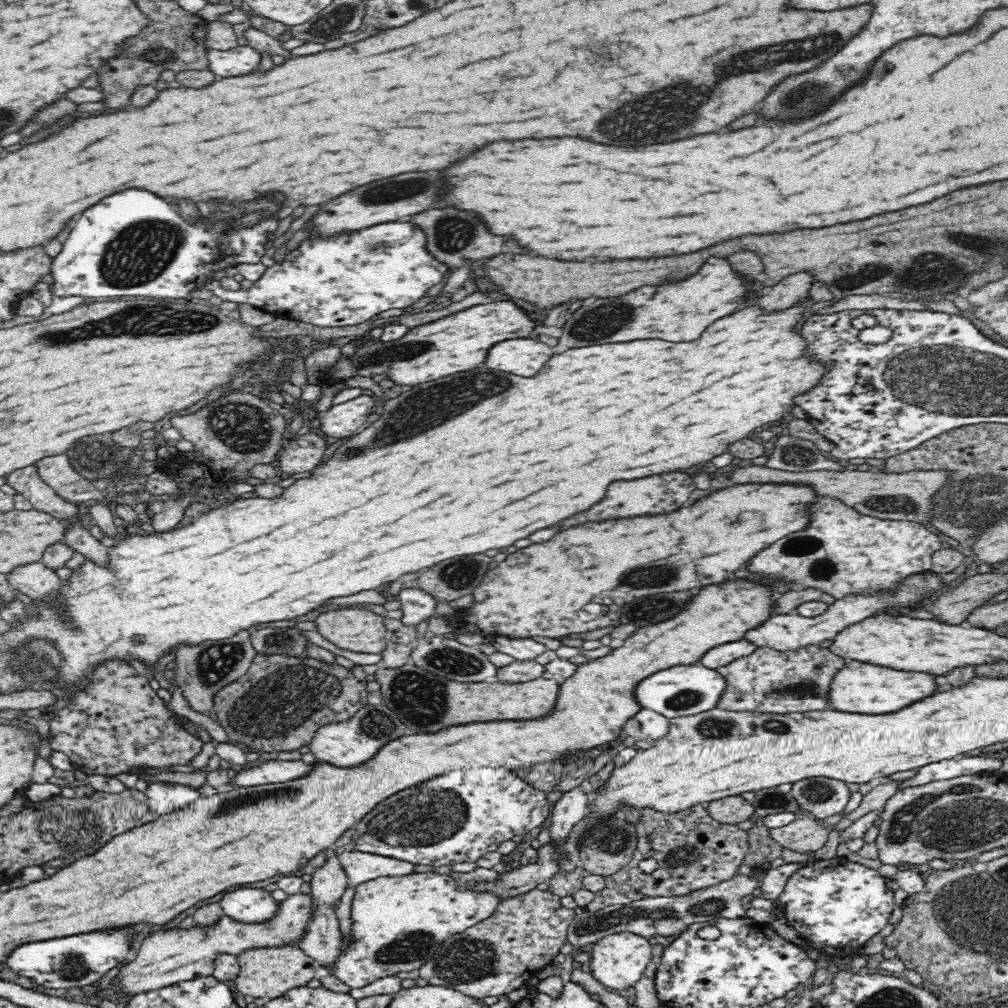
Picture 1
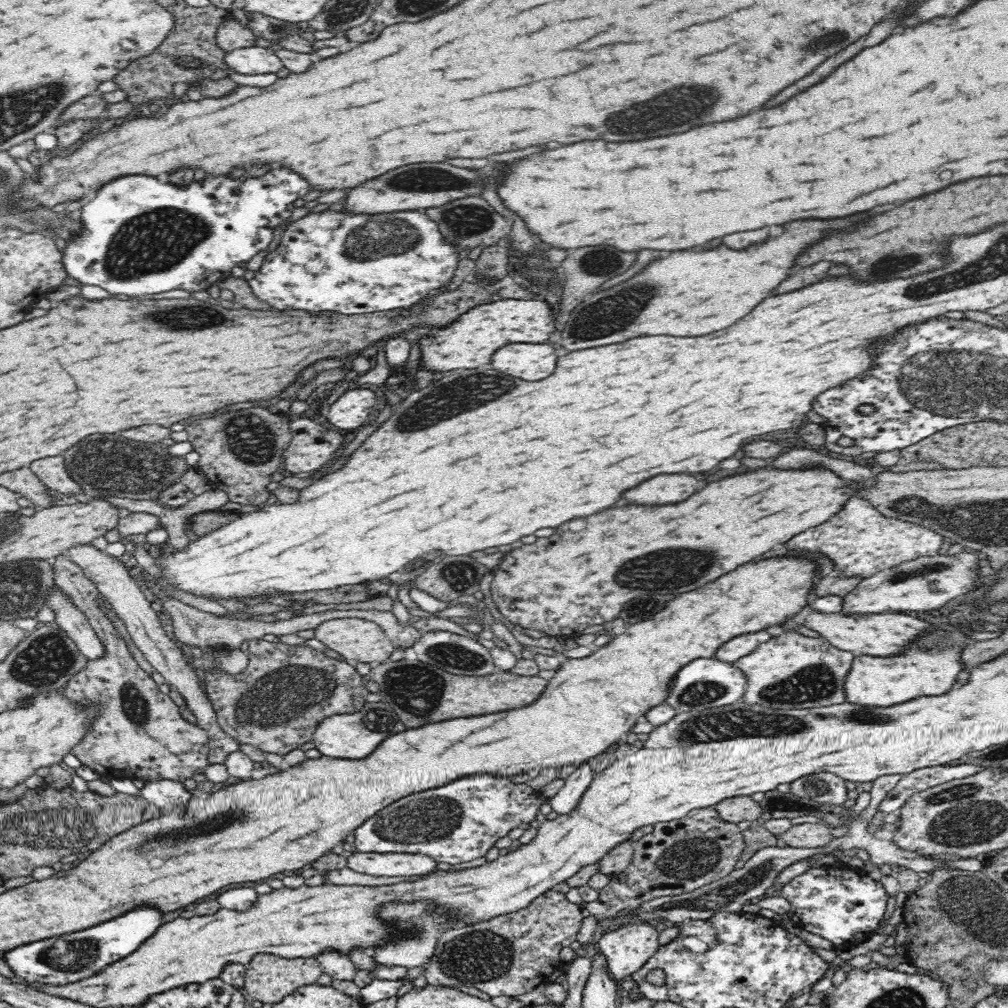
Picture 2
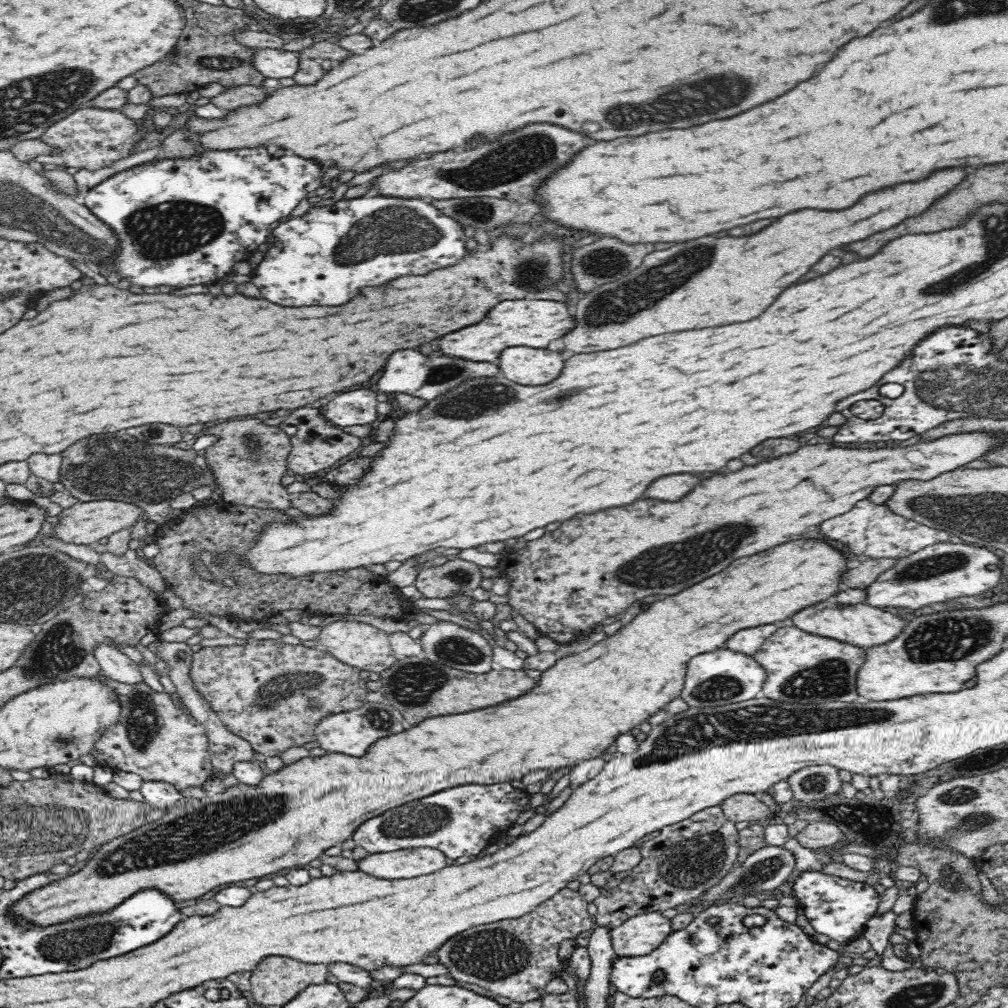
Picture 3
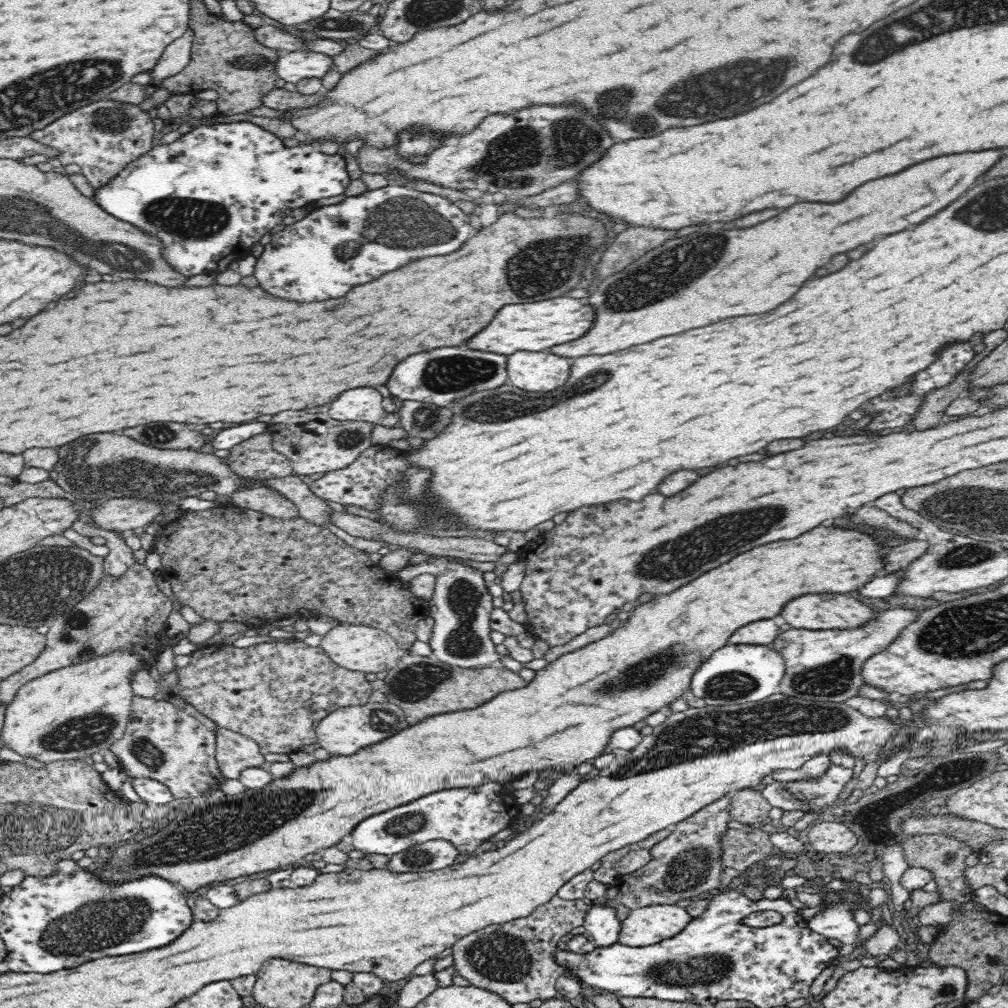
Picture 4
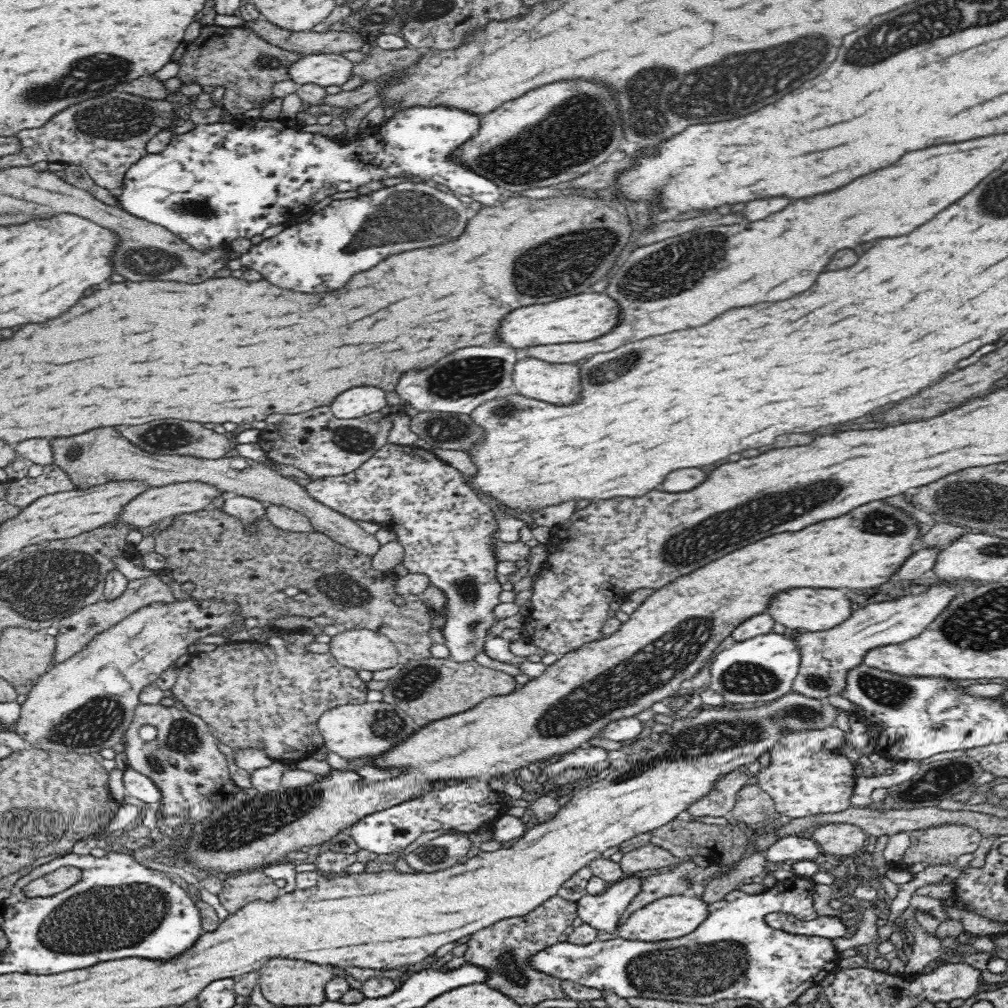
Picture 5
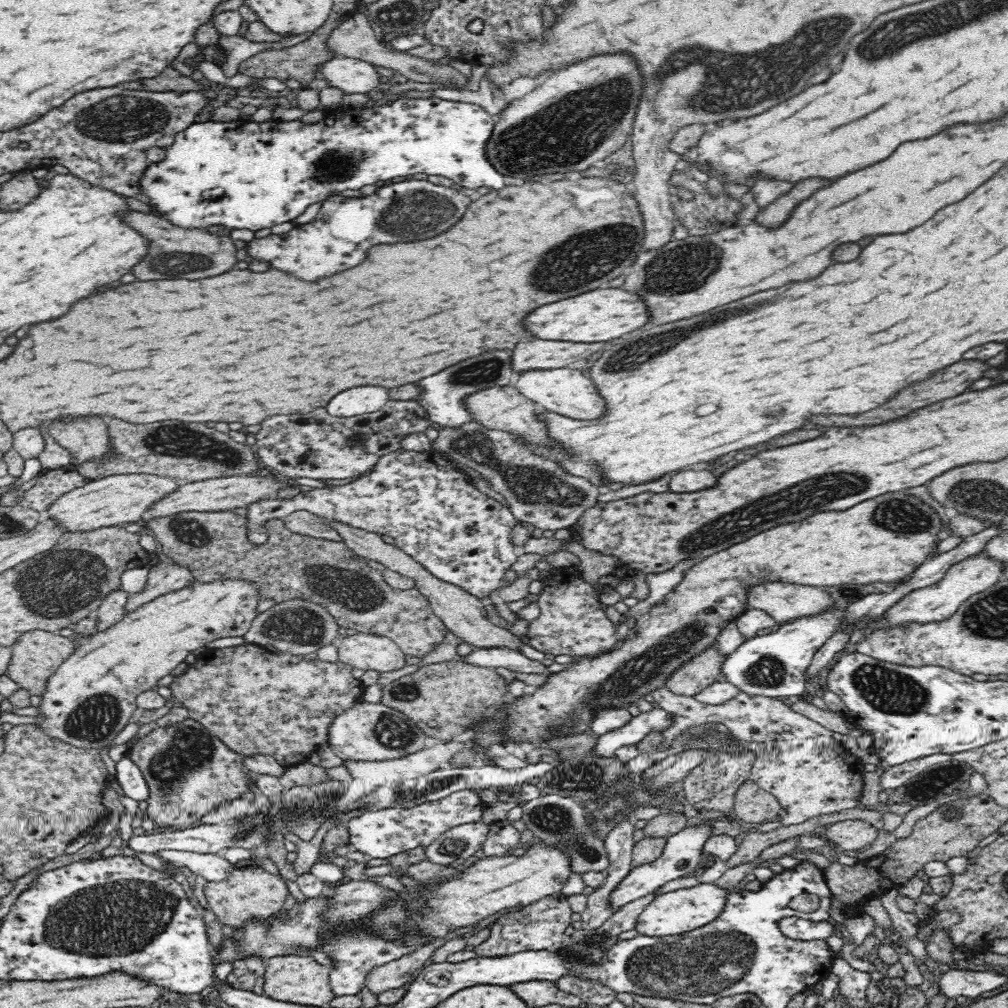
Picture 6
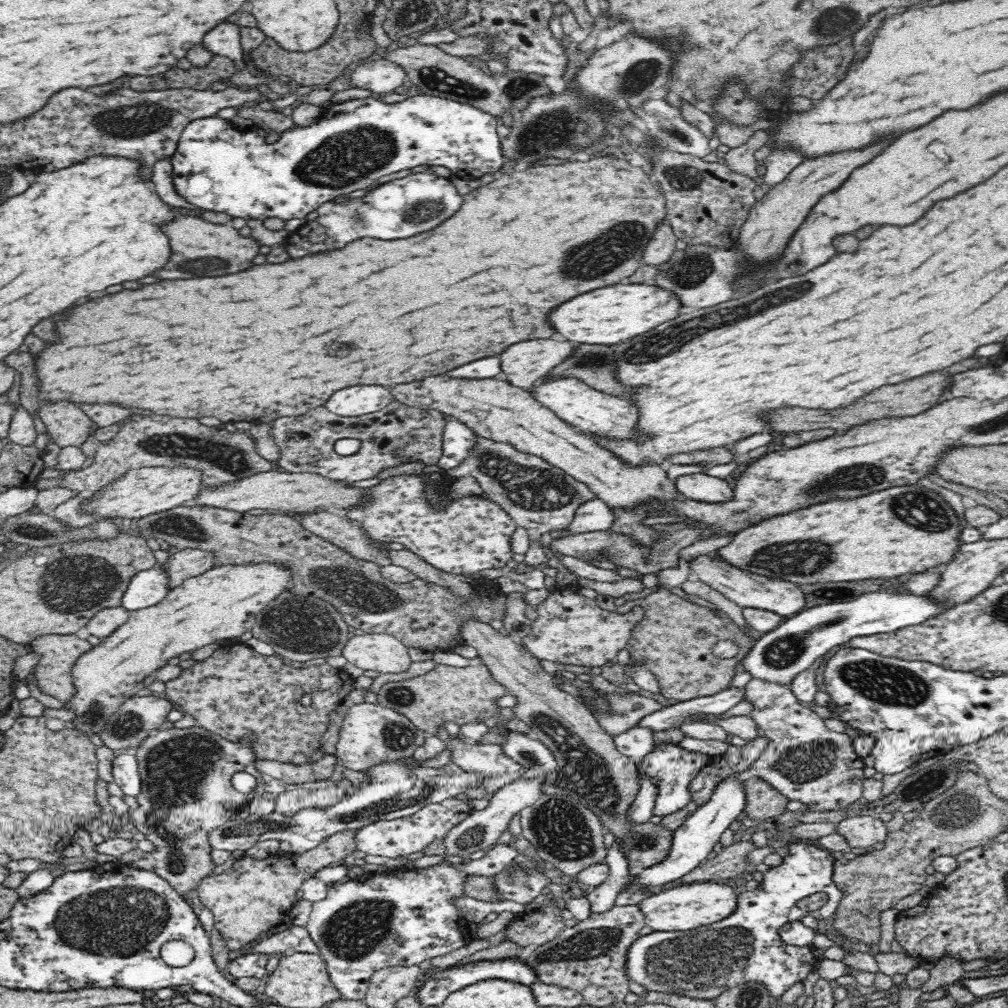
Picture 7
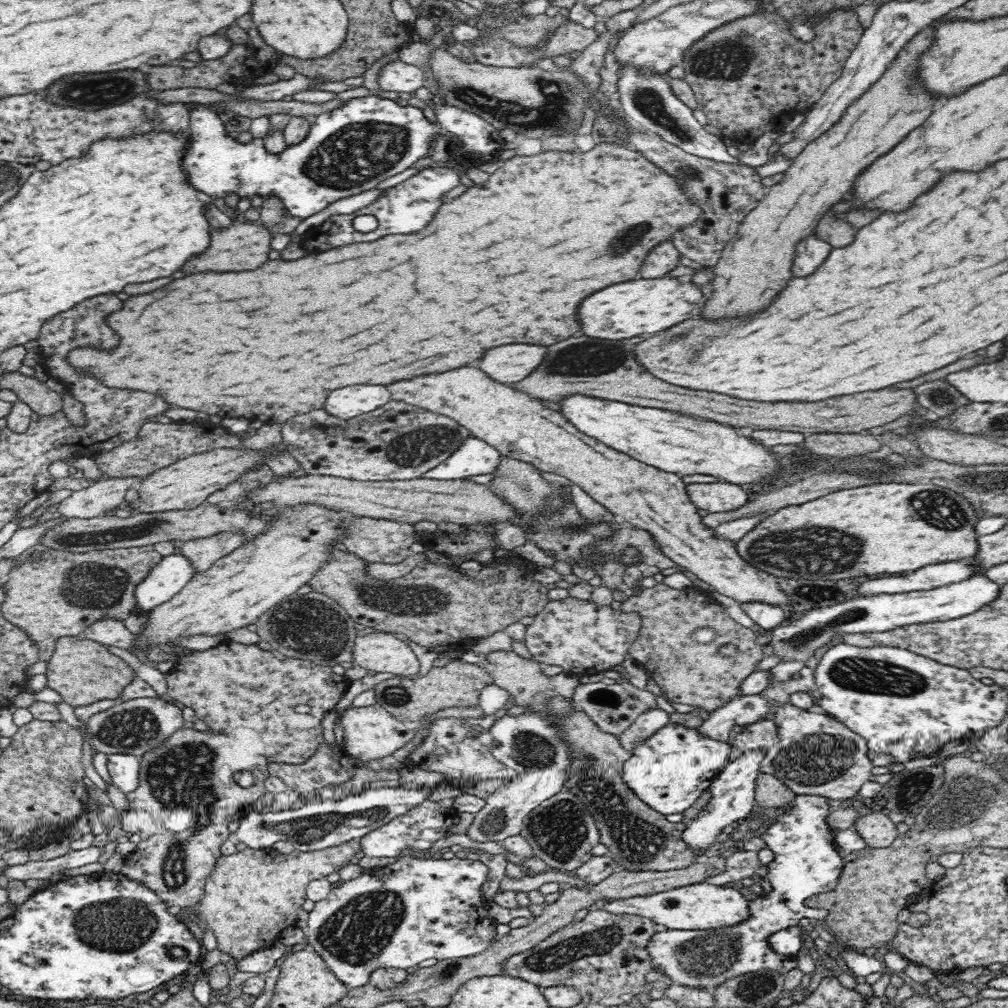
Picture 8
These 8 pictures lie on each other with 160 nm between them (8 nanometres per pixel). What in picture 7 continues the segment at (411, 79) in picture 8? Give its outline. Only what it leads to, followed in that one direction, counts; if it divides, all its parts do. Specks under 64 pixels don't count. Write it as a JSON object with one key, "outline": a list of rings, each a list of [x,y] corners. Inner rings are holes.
{"outline":[[[386,59],[364,61],[350,70],[346,77],[352,87],[364,88],[378,94],[403,88],[404,78],[404,69]]]}

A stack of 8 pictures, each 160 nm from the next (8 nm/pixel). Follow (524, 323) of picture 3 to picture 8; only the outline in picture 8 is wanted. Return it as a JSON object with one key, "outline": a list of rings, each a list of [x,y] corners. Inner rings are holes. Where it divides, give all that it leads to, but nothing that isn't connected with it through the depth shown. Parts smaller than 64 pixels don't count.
{"outline":[[[665,276],[654,280],[632,280],[594,292],[582,302],[578,320],[582,322],[584,336],[624,341],[638,336],[652,336],[686,318],[697,316],[707,299],[700,287],[677,278]]]}

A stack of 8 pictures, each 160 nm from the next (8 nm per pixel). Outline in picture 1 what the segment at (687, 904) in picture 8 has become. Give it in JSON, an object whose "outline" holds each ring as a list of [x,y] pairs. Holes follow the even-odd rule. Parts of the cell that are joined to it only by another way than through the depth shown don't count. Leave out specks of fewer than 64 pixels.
{"outline":[[[634,933],[611,934],[599,940],[590,950],[588,974],[610,990],[626,990],[633,987],[649,966],[653,948],[646,937]]]}

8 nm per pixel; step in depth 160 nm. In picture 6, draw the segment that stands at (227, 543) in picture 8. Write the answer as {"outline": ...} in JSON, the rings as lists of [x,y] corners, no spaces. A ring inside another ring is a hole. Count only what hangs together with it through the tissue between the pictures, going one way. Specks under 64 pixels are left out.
{"outline":[[[158,563],[150,568],[150,574],[140,592],[128,592],[123,614],[135,611],[139,606],[161,597],[162,595],[188,587],[195,582],[194,575],[188,567],[179,567],[176,564]]]}

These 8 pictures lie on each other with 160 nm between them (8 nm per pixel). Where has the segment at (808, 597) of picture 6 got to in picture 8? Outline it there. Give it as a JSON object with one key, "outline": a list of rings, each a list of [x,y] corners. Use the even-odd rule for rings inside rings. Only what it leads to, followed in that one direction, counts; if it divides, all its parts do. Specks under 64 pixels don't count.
{"outline":[[[462,366],[444,374],[418,376],[412,380],[394,382],[388,386],[391,398],[397,401],[443,414],[454,419],[460,426],[470,430],[471,434],[484,440],[498,450],[499,454],[517,458],[533,464],[543,472],[560,475],[578,485],[596,502],[603,504],[612,514],[620,517],[626,525],[650,531],[659,544],[661,551],[684,569],[693,572],[702,582],[709,584],[714,591],[729,596],[742,603],[764,603],[784,608],[791,603],[789,596],[782,590],[774,575],[758,570],[746,562],[736,551],[734,541],[712,537],[712,529],[704,527],[697,506],[690,500],[685,483],[676,473],[660,470],[655,466],[644,464],[628,454],[614,450],[599,440],[580,432],[562,412],[544,407],[538,399],[514,388],[488,378],[482,370]]]}

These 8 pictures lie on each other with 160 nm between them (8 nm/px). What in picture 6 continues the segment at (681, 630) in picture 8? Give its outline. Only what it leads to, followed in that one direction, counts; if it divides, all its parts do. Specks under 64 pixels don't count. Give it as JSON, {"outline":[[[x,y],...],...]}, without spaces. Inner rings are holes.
{"outline":[[[712,645],[675,670],[666,687],[678,695],[694,697],[706,687],[720,681],[720,666],[724,658]]]}

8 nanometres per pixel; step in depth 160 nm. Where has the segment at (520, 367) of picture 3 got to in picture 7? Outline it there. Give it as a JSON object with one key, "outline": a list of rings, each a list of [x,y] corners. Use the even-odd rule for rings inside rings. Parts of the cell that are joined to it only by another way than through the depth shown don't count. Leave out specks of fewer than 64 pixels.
{"outline":[[[544,376],[530,388],[530,394],[538,402],[581,432],[601,434],[610,438],[630,438],[634,436],[634,426],[638,422],[638,409],[630,401],[600,392],[579,378],[571,376]]]}

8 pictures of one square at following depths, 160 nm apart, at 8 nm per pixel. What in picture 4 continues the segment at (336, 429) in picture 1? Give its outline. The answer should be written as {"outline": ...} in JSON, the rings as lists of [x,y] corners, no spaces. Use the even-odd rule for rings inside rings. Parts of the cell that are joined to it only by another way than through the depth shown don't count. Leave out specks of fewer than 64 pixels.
{"outline":[[[374,388],[346,390],[346,394],[340,394],[327,411],[337,421],[362,421],[392,427],[399,419],[395,413],[384,410],[382,399]]]}

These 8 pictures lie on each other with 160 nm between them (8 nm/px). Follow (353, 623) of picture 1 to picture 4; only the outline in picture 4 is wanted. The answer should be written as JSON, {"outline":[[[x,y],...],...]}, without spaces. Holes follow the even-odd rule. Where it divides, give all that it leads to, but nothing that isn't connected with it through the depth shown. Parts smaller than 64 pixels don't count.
{"outline":[[[344,624],[331,628],[321,640],[321,647],[338,666],[363,673],[388,672],[397,665],[404,651],[396,639],[382,629],[370,625]]]}

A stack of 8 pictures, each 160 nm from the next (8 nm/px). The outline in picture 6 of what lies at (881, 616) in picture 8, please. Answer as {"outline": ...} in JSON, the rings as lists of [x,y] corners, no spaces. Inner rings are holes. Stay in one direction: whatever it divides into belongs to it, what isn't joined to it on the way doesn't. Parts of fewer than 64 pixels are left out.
{"outline":[[[826,611],[821,615],[780,624],[771,633],[745,639],[732,654],[725,656],[720,666],[720,680],[732,684],[739,693],[749,696],[778,699],[782,696],[802,696],[804,690],[807,690],[804,687],[807,683],[805,676],[814,653],[834,634],[834,630],[838,630],[840,618],[842,611]]]}

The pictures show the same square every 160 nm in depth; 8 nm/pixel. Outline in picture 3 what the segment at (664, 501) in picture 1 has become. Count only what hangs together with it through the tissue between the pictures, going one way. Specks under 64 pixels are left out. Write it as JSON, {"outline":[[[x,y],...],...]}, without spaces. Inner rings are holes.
{"outline":[[[670,474],[670,476],[662,476],[658,480],[654,480],[654,484],[650,484],[650,490],[646,490],[644,498],[658,498],[658,500],[668,500],[668,502],[676,502],[680,498],[684,498],[690,490],[694,490],[694,486],[700,480],[692,474]]]}

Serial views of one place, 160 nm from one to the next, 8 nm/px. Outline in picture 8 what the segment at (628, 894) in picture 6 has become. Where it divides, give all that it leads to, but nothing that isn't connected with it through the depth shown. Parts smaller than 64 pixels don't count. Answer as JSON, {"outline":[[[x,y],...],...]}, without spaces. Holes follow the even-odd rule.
{"outline":[[[750,750],[744,753],[734,762],[730,762],[712,781],[709,788],[710,800],[697,816],[687,823],[687,828],[682,832],[681,838],[686,841],[690,849],[694,850],[694,853],[704,854],[714,851],[718,836],[723,829],[733,822],[745,819],[752,812],[752,806],[755,805],[756,778],[765,754],[766,751],[763,750]]]}

